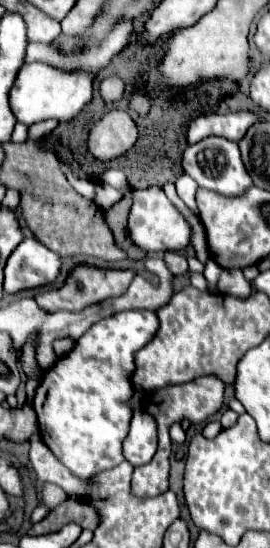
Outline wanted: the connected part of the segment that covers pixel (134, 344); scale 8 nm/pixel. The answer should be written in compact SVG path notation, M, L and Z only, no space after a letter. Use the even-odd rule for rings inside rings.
M127 310L121 312L119 316L105 318L103 322L97 322L87 334L83 334L75 350L71 350L67 356L63 356L57 366L55 374L53 368L49 374L43 374L43 382L39 384L35 398L33 398L33 408L39 418L39 430L43 442L51 448L51 452L77 476L77 478L91 478L93 474L113 468L123 462L121 454L121 442L129 432L129 422L131 422L131 410L129 410L129 400L131 400L131 382L129 374L133 372L133 354L147 344L157 330L157 316L153 310Z

